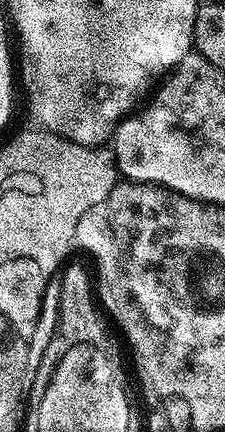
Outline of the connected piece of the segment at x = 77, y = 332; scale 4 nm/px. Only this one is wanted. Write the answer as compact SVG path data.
M72 262L61 271L62 283L58 286L58 327L55 328L54 335L47 340L46 347L42 350L42 359L39 362L37 359L28 378L28 393L25 395L24 402L27 407L30 405L30 410L34 412L40 408L40 400L44 400L44 392L52 380L56 364L64 356L64 352L68 352L68 348L85 345L105 347L108 322L96 301L91 271L89 274L80 263Z

